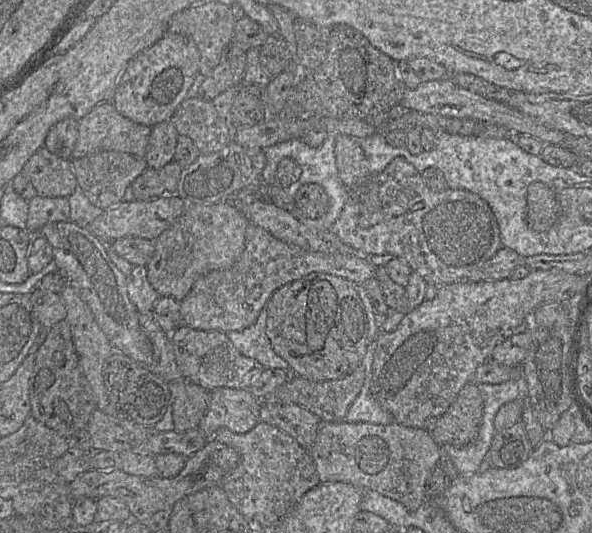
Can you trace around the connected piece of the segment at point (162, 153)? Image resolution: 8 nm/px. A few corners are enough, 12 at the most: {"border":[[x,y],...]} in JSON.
{"border":[[170,120],[151,127],[149,168],[173,161],[179,134]]}

